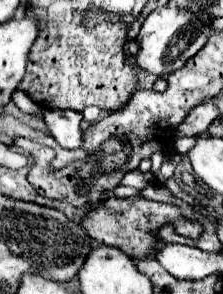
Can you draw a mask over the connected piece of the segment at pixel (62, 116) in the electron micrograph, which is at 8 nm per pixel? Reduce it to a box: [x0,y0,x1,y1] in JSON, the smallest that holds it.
[41,110,81,148]

